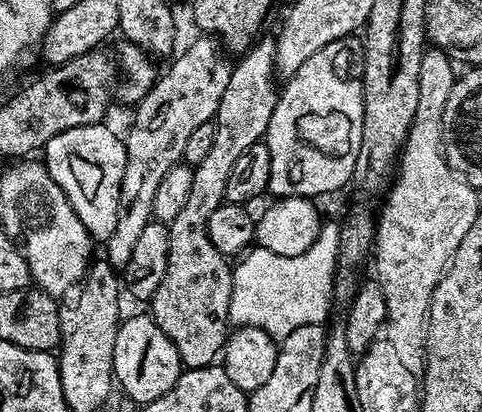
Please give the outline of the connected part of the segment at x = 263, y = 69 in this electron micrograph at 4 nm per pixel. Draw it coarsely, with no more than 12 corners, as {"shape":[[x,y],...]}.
{"shape":[[277,42],[236,58],[211,151],[168,222],[151,316],[185,369],[231,332],[233,271],[207,235],[277,106]]}

